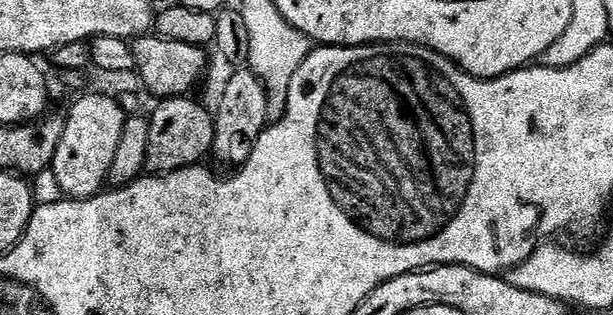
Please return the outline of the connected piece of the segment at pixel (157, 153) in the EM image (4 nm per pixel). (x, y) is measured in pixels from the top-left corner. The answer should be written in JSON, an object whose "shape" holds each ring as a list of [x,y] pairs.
{"shape":[[[189,95],[168,96],[157,101],[154,113],[148,116],[150,125],[144,133],[146,149],[145,171],[150,174],[175,172],[181,168],[192,168],[203,163],[202,160],[216,144],[214,114],[208,107],[190,100]]]}

